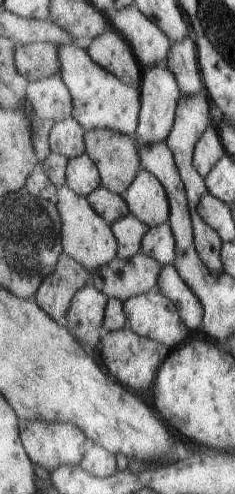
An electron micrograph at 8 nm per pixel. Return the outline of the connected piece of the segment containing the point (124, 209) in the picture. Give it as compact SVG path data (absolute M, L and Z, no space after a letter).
M100 186L94 193L89 195L92 205L111 224L128 217L133 213L130 203L126 197L112 191L108 186Z

